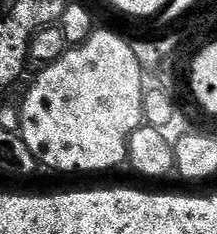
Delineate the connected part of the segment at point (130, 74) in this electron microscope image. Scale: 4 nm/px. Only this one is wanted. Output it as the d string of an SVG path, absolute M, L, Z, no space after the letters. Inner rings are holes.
M97 28L94 29L91 37L82 46L74 46L66 50L63 56L59 56L59 60L48 63L42 70L45 71L34 80L33 87L26 92L25 99L21 102L21 126L19 125L21 139L25 141L27 148L31 148L31 152L37 157L38 163L44 169L46 166L49 170L62 170L65 174L101 174L104 170L115 169L116 166L124 167L129 157L131 136L143 124L143 96L147 89L146 75L132 51L132 41L129 38L120 38L113 30Z

